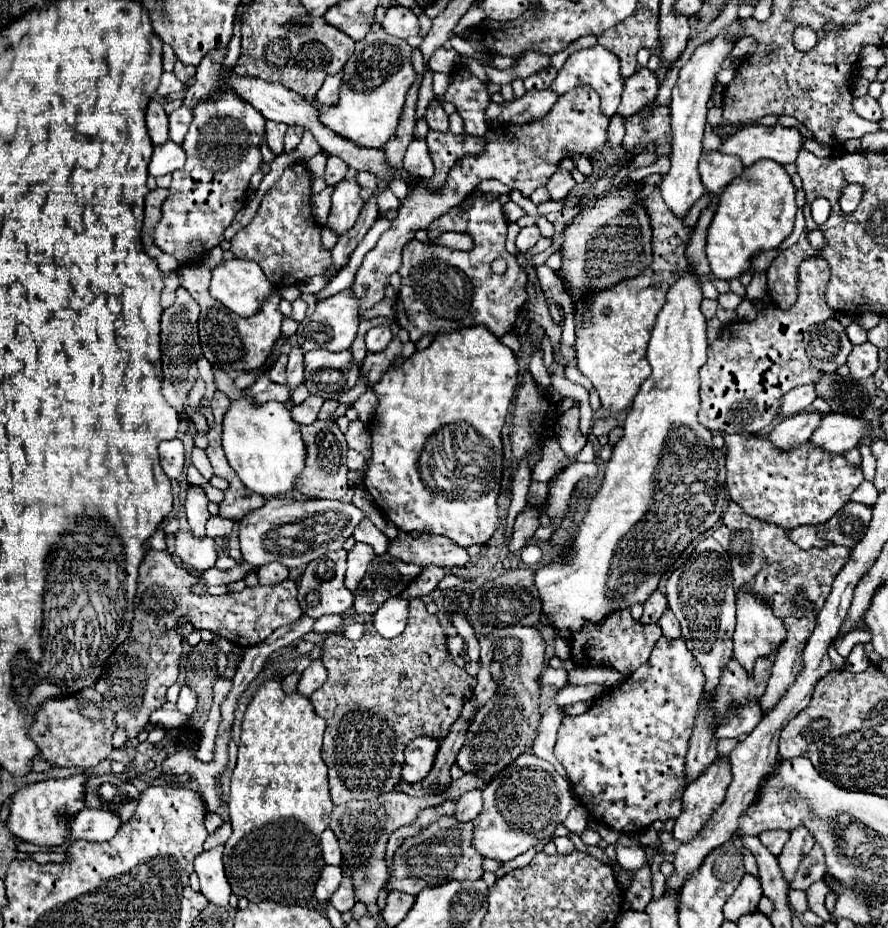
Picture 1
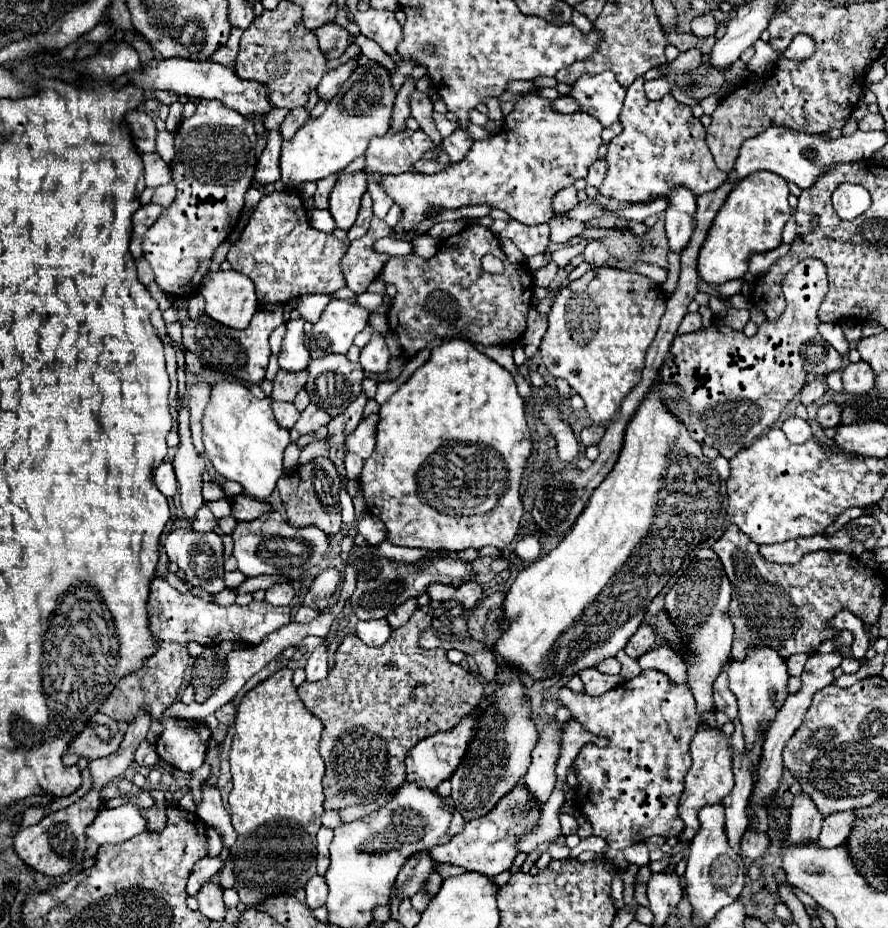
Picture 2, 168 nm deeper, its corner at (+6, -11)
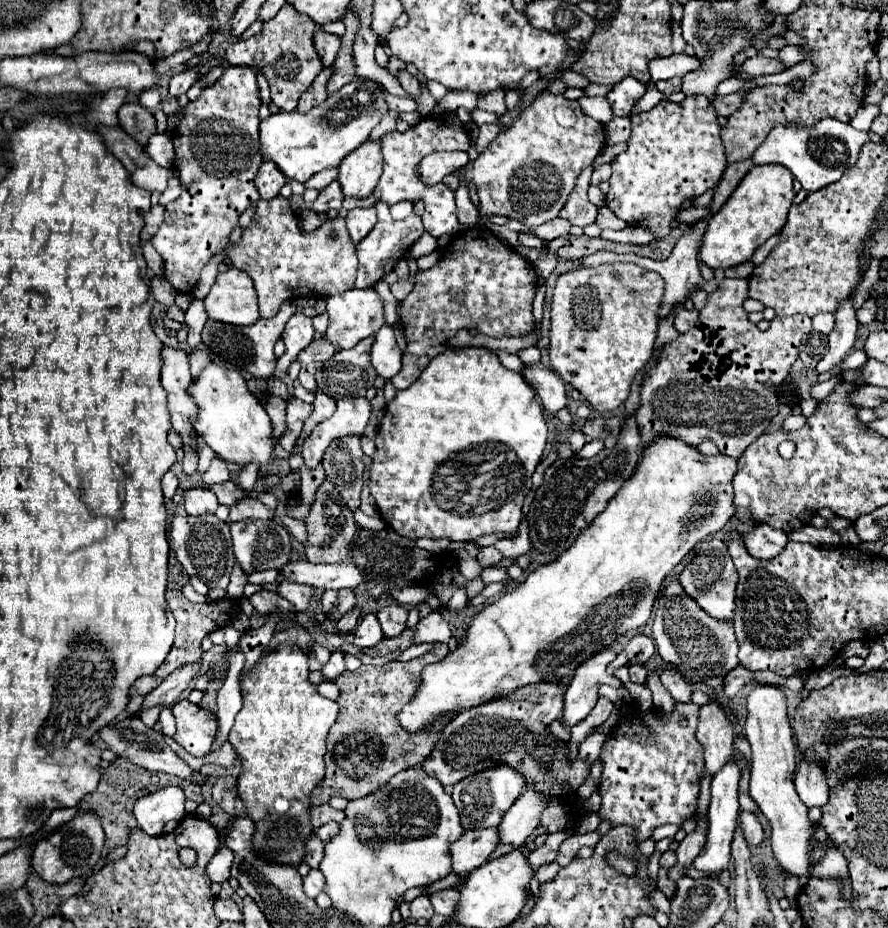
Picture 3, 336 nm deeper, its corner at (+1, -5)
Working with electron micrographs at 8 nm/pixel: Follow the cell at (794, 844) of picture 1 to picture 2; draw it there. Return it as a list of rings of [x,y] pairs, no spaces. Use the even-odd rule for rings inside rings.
[[[807,792],[795,794],[793,806],[791,806],[791,830],[789,830],[791,842],[799,844],[801,840],[817,838],[821,832],[821,822],[823,822],[823,816],[819,814],[809,794]]]

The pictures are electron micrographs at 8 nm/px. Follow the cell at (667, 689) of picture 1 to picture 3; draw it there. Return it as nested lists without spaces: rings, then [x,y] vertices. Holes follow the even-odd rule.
[[[676,702],[672,712],[660,712],[656,708],[640,710],[638,706],[630,704],[626,714],[620,718],[620,722],[612,728],[612,734],[602,746],[600,760],[602,760],[602,774],[598,792],[602,798],[598,816],[602,822],[608,822],[612,826],[628,824],[634,828],[636,842],[642,842],[652,836],[652,832],[662,824],[676,824],[682,826],[684,820],[694,818],[696,812],[696,798],[700,790],[700,772],[704,770],[704,758],[702,758],[702,746],[696,740],[696,724],[698,724],[698,710],[700,706],[694,702],[682,704]],[[688,718],[688,724],[682,726],[680,720]]]

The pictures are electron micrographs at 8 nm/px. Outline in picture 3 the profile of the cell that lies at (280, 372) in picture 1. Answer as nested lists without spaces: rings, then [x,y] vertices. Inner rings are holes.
[[[320,336],[318,340],[314,340],[308,348],[304,348],[298,354],[298,362],[300,362],[300,384],[304,388],[308,388],[310,392],[316,390],[316,380],[314,380],[314,372],[336,352],[338,348],[334,348],[332,344],[326,342],[324,336]]]

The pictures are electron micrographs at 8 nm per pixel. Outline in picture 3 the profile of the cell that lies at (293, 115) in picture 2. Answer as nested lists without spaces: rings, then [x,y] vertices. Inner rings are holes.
[[[324,68],[318,78],[314,80],[314,84],[310,86],[310,90],[306,90],[306,94],[302,94],[300,102],[298,102],[298,112],[306,114],[312,106],[318,106],[326,100],[326,82],[332,74],[332,68]]]

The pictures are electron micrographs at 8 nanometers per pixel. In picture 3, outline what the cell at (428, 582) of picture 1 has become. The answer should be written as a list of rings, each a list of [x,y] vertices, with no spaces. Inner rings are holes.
[[[390,604],[390,606],[384,606],[376,616],[382,626],[384,636],[398,636],[406,628],[408,610],[398,604]]]

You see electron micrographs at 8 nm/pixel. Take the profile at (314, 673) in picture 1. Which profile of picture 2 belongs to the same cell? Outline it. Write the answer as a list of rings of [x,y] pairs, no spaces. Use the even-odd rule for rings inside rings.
[[[323,640],[313,652],[311,658],[307,660],[305,672],[307,672],[307,682],[317,682],[317,680],[325,680],[329,674],[329,666],[327,666],[327,646],[329,642]]]

